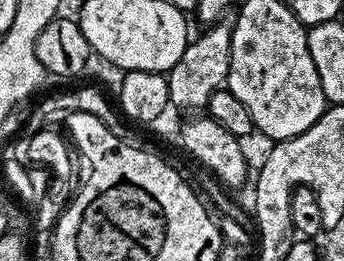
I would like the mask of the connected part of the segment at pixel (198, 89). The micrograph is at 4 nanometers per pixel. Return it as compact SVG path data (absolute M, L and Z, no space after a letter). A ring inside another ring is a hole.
M222 17L203 29L196 39L194 36L193 41L188 42L185 53L181 53L181 61L177 61L177 65L173 65L171 70L166 72L172 108L180 107L183 111L191 111L187 113L202 112L209 97L213 97L213 93L226 84L234 28L234 18Z

